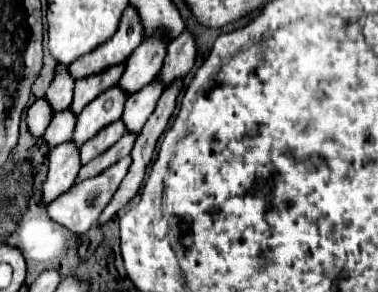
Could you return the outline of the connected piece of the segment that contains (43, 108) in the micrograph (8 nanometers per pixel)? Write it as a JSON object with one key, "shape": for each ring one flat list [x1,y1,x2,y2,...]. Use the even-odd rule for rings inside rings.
{"shape":[[39,98,27,110,27,128,29,128,29,134,35,136,35,138,41,138,45,128,49,126,51,118,53,118,53,110,49,110,49,104,45,102,45,98]]}

